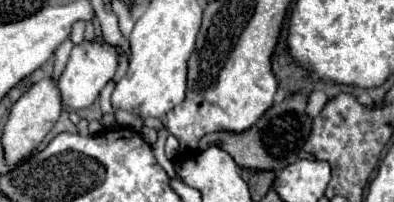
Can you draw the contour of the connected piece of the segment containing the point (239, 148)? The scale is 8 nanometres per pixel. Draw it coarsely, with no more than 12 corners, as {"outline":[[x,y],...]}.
{"outline":[[294,92],[244,132],[210,132],[242,168],[282,170],[310,136],[308,94]]}

